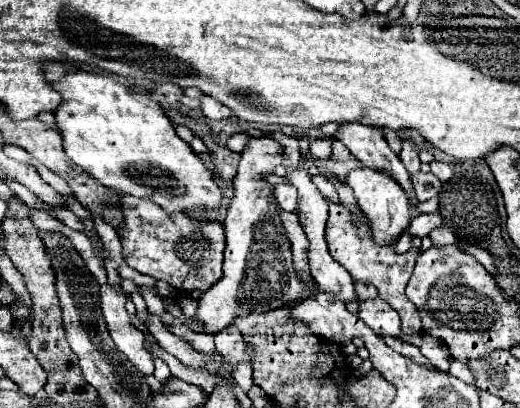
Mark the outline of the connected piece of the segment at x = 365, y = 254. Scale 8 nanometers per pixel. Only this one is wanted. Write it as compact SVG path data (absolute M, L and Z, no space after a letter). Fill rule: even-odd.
M329 202L329 220L327 220L325 236L327 236L331 256L353 276L353 280L361 280L365 284L375 286L379 292L379 298L383 298L387 304L391 304L399 312L403 322L403 334L421 332L419 310L405 296L405 286L411 278L415 260L421 254L421 248L409 248L405 254L397 254L395 244L385 244L385 246L375 244L367 218L363 214L351 212L341 202Z

